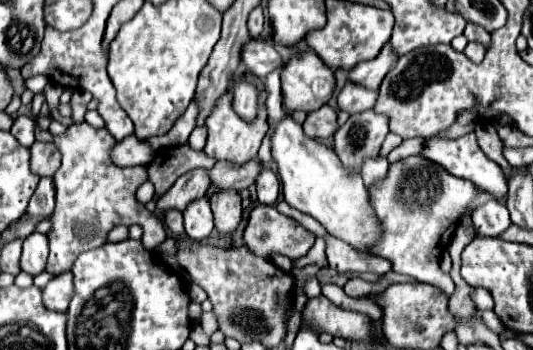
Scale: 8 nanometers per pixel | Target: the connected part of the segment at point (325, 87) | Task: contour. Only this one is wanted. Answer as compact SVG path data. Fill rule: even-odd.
M314 51L292 57L282 69L280 81L282 107L288 113L312 113L326 105L334 91L334 73Z

